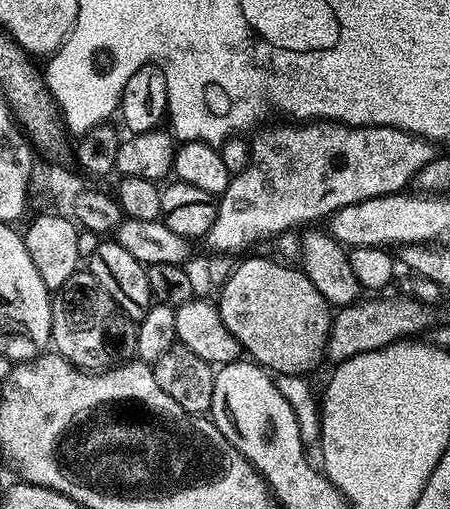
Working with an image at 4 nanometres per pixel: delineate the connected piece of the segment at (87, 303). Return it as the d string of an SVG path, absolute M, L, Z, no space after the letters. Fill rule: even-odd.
M77 271L51 293L51 345L54 352L84 371L114 369L136 356L137 321L97 283L90 271Z

